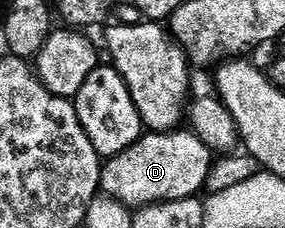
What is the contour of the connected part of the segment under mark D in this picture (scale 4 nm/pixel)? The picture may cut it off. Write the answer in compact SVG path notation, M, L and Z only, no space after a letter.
M179 129L165 133L146 133L141 139L137 139L128 149L124 149L118 155L111 155L102 165L101 194L110 195L116 201L131 209L151 207L153 203L167 203L177 199L192 199L201 192L206 183L206 177L210 167L214 164L215 156L196 137L193 130Z

